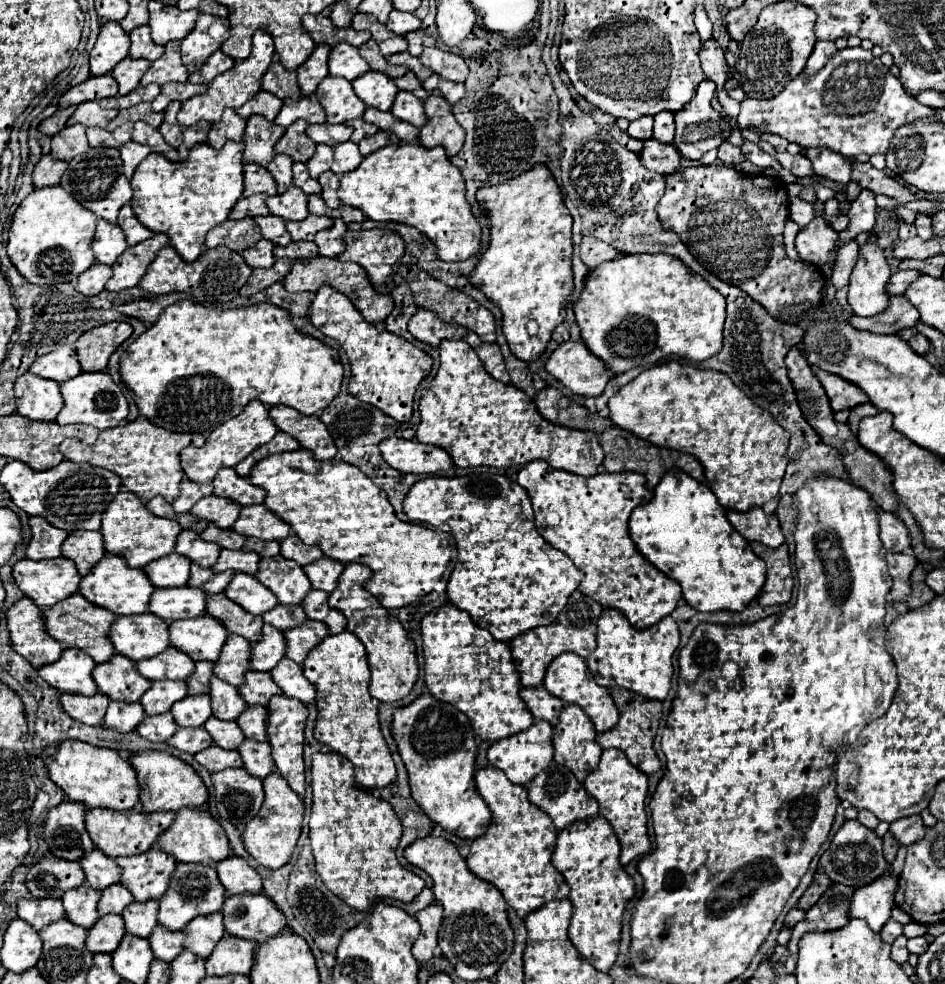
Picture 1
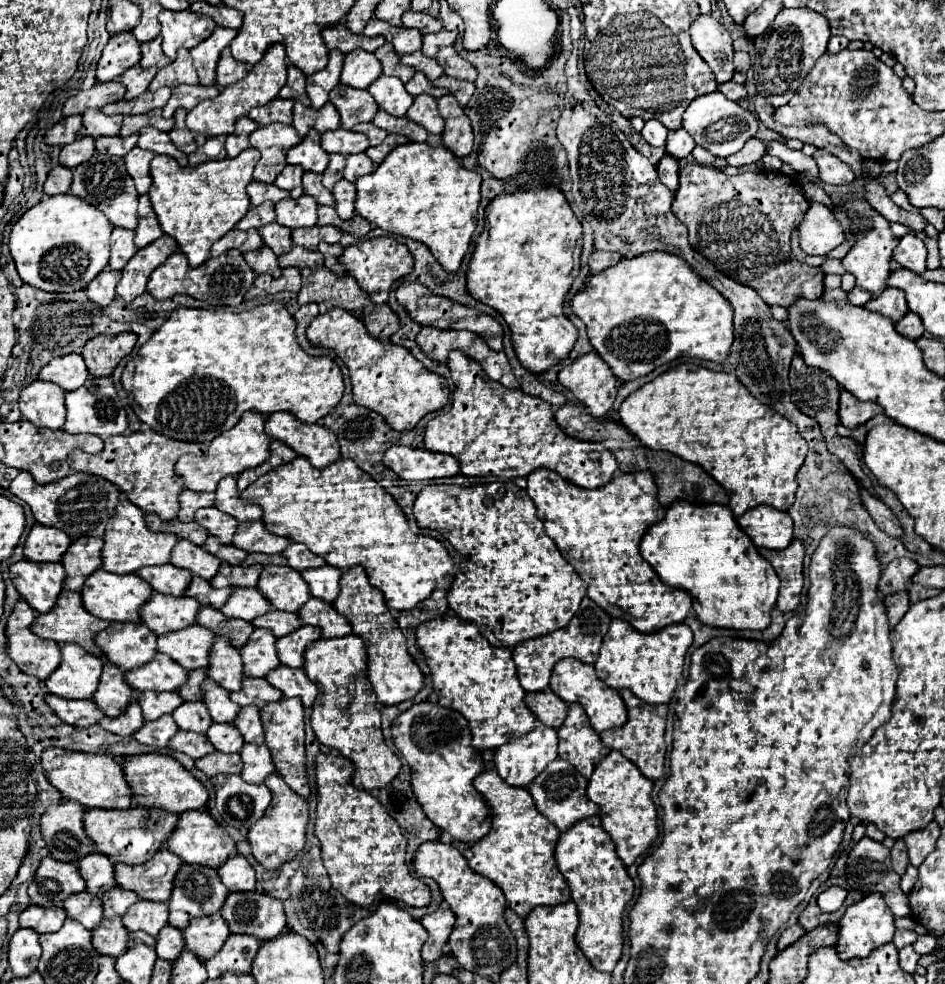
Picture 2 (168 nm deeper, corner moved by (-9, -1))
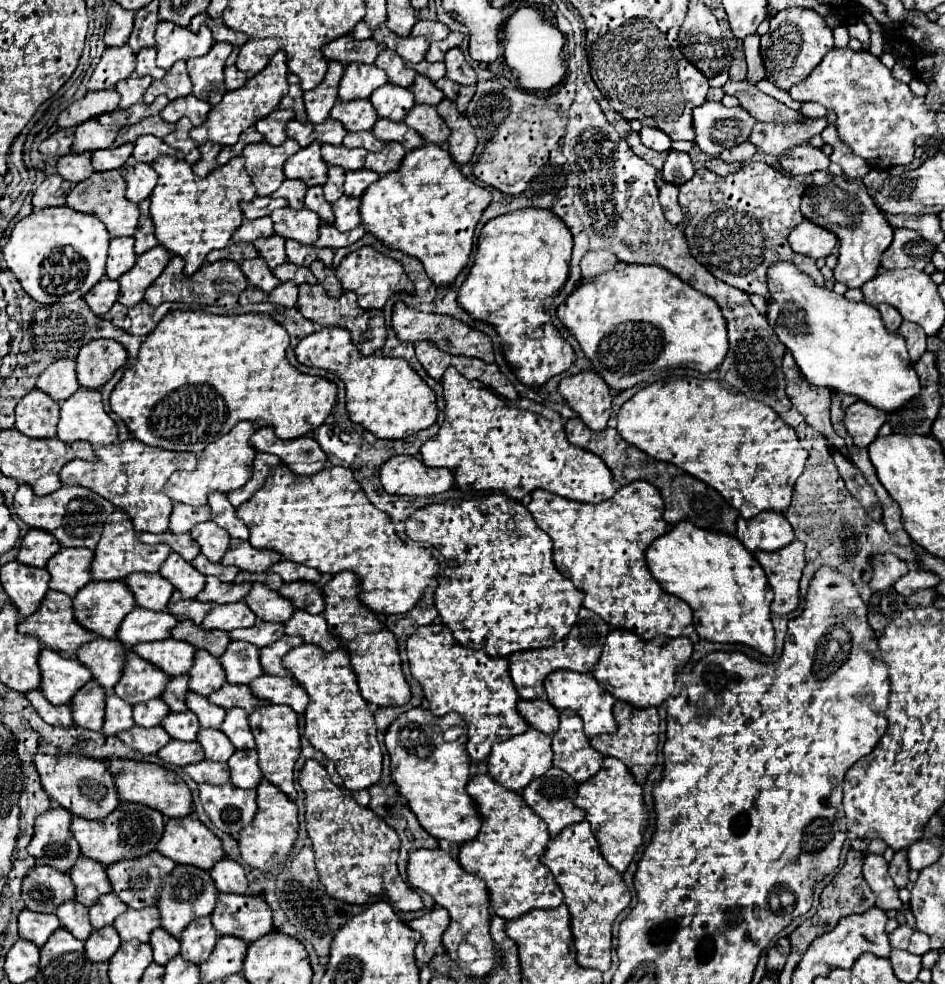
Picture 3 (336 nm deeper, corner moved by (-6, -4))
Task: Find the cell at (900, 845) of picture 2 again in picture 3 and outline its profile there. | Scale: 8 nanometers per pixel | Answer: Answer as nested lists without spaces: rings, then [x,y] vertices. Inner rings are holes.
[[[896,851],[894,859],[890,861],[890,877],[894,879],[898,889],[904,889],[908,885],[908,873],[910,873],[910,865],[906,851]]]

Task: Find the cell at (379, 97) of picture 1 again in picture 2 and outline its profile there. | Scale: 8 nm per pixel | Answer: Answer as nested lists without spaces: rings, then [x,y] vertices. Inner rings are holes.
[[[379,76],[367,88],[367,92],[375,98],[375,102],[379,104],[381,110],[385,110],[393,116],[405,116],[405,112],[409,110],[411,102],[413,102],[413,96],[405,90],[403,82],[393,76]]]

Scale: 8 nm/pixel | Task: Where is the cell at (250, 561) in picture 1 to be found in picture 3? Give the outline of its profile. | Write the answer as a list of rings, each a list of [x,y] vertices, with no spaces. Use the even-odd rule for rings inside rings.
[[[206,577],[206,587],[198,593],[198,601],[210,603],[236,603],[242,601],[244,595],[250,591],[248,583],[242,585],[226,585],[220,583],[218,577]]]

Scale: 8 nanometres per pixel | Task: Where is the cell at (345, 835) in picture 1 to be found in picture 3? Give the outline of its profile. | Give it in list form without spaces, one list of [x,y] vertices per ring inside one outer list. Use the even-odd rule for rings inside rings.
[[[312,759],[306,761],[300,771],[298,781],[300,781],[302,791],[306,793],[306,799],[304,799],[306,801],[306,831],[308,831],[308,837],[312,839],[312,849],[316,855],[316,871],[320,875],[322,885],[328,887],[330,897],[346,901],[346,903],[362,905],[368,901],[368,897],[382,895],[398,911],[420,911],[424,907],[422,897],[408,883],[402,881],[398,867],[396,867],[398,851],[400,851],[398,833],[394,833],[394,829],[390,829],[374,811],[370,811],[368,807],[360,807],[350,791],[338,789],[338,785],[332,783],[326,769],[318,761],[312,761]]]

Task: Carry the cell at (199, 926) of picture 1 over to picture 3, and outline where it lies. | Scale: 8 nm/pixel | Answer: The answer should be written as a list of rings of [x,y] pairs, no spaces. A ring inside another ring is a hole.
[[[202,917],[198,921],[192,921],[180,935],[180,955],[194,963],[200,965],[202,961],[206,961],[214,949],[218,941],[218,933],[216,929],[210,925],[210,917]]]

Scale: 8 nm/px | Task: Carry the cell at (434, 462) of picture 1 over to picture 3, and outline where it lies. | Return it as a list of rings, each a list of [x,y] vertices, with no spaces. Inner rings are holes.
[[[396,455],[380,469],[380,481],[392,495],[432,497],[454,485],[450,469],[430,469],[418,457]]]

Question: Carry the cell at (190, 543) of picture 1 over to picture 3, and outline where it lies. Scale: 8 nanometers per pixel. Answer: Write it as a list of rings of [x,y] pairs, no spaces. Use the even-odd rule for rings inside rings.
[[[178,553],[168,555],[168,559],[160,567],[160,575],[164,579],[168,579],[174,585],[174,589],[178,589],[182,593],[182,597],[186,597],[186,599],[194,599],[204,589],[204,583],[206,583],[206,577],[202,573],[198,573]]]

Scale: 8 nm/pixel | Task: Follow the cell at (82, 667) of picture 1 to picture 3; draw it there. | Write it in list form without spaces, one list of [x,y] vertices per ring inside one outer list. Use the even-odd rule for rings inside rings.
[[[42,647],[40,651],[38,667],[42,677],[40,691],[54,705],[68,703],[74,693],[92,679],[90,671],[76,659],[64,659],[46,647]]]

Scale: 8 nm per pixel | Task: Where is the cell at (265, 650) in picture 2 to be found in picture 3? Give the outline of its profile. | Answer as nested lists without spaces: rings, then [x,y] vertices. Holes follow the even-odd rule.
[[[232,641],[218,661],[224,669],[226,681],[232,685],[248,685],[252,679],[264,673],[258,647],[244,641]]]

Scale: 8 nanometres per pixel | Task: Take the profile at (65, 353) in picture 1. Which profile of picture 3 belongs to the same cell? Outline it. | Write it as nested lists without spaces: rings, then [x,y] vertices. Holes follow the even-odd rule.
[[[60,359],[52,363],[40,377],[36,387],[48,393],[54,401],[62,403],[70,395],[74,395],[80,385],[76,381],[76,361],[74,359]]]

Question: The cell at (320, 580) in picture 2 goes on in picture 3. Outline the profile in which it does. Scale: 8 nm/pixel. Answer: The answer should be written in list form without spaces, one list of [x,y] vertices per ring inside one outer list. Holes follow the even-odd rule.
[[[296,581],[296,583],[286,583],[280,587],[282,597],[288,601],[294,601],[296,609],[302,609],[312,615],[324,613],[324,595],[320,585],[316,583],[306,583],[306,581]]]

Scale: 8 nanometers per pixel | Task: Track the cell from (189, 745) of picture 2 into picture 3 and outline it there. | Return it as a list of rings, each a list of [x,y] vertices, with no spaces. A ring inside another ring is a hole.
[[[170,741],[168,745],[164,745],[158,751],[158,757],[166,763],[178,765],[178,767],[186,767],[190,763],[198,763],[204,759],[204,751],[198,745],[198,741],[192,743],[182,743],[182,741]]]

